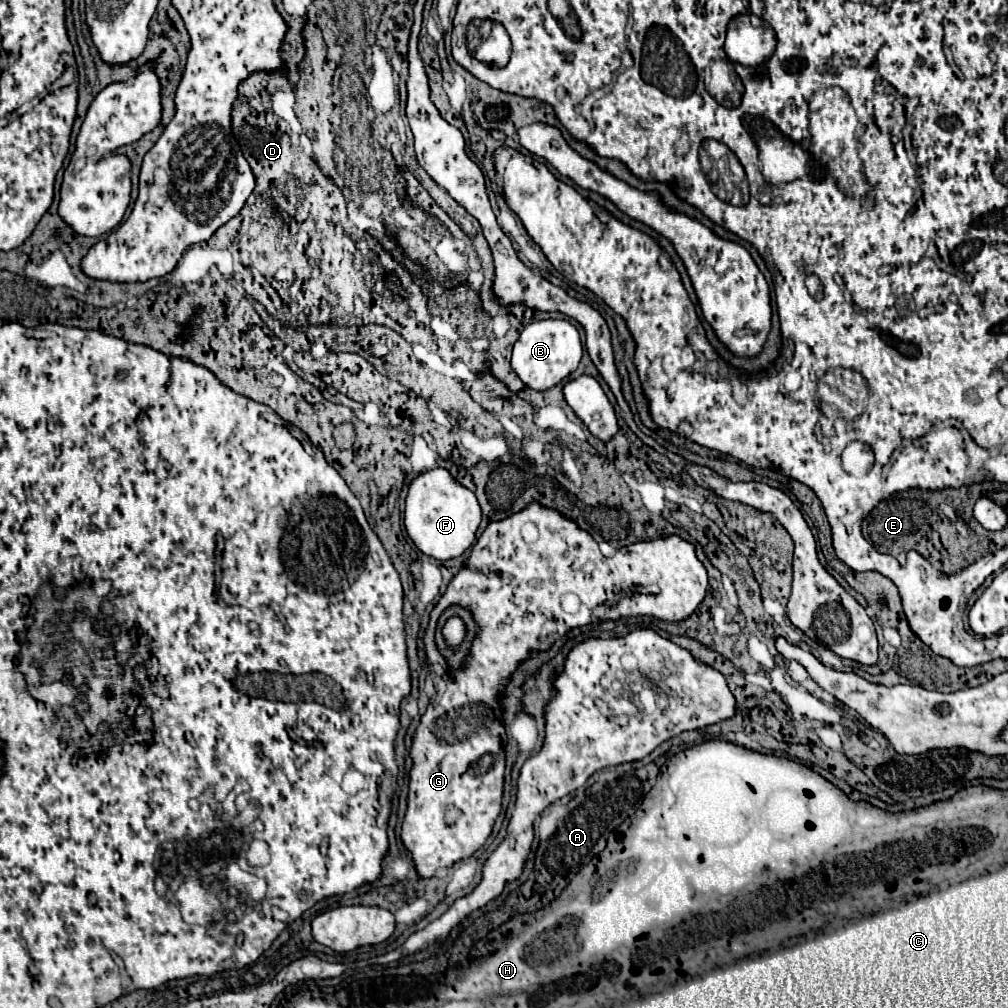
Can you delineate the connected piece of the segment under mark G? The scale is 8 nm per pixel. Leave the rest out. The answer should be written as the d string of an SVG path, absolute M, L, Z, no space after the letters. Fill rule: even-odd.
M539 503L489 525L433 609L425 633L427 661L441 693L421 717L411 747L413 769L401 839L415 861L417 873L433 877L439 869L471 857L491 835L501 813L505 777L507 735L499 715L503 711L501 695L519 665L539 649L541 625L553 623L559 635L565 635L573 627L589 625L597 605L607 605L613 621L647 615L679 623L695 613L705 593L707 571L697 561L693 543L677 535L639 541L605 559L589 533ZM529 523L537 527L531 539ZM565 593L577 595L579 607L561 607L559 599ZM451 605L473 613L477 625L469 655L459 669L449 667L435 645L437 619Z

